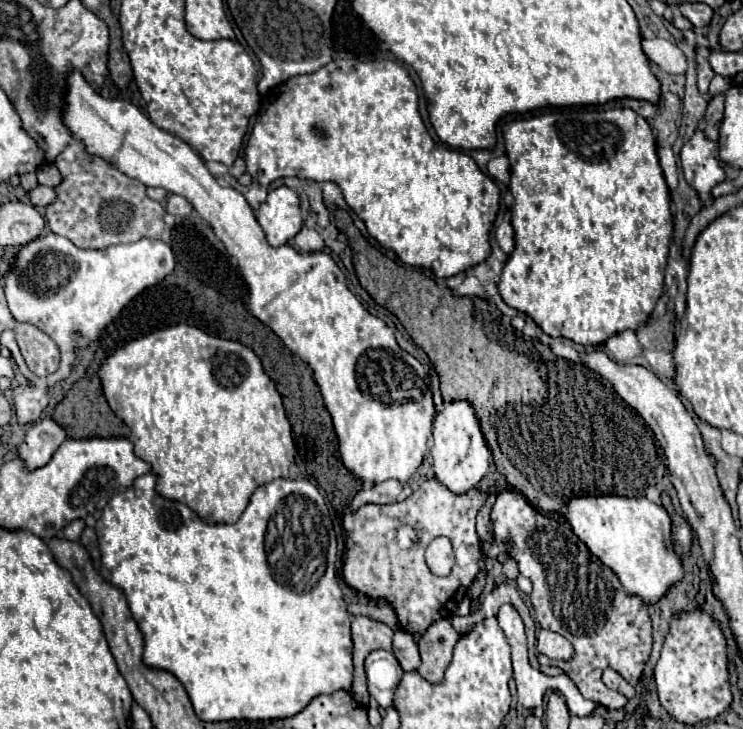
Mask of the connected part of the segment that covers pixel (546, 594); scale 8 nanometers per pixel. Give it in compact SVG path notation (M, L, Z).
M516 491L500 493L492 507L492 525L496 539L514 541L510 555L518 561L520 573L534 585L530 599L536 621L542 629L564 635L574 647L572 659L552 661L540 655L540 665L560 667L586 699L610 705L612 709L624 707L628 699L620 693L612 693L602 683L602 671L612 667L630 685L640 681L644 663L652 651L652 623L646 603L622 589L614 571L580 543L568 523L544 517L528 505L524 495Z

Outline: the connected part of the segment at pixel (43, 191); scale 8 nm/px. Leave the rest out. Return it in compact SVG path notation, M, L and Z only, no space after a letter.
M38 185L36 189L30 191L30 201L32 201L32 205L36 205L36 207L48 207L48 205L52 205L52 203L56 201L56 193L54 193L54 189L50 189L50 187Z

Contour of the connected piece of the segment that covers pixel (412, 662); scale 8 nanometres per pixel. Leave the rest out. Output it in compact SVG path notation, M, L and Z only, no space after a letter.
M396 629L394 631L394 641L392 641L392 653L396 655L396 659L400 661L404 671L416 671L420 665L420 655L418 655L418 645L414 641L414 637L404 631L404 629Z

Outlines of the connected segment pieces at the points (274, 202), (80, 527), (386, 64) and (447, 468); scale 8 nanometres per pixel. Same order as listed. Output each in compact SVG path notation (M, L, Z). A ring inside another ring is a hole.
M282 185L268 191L268 199L260 205L256 215L272 247L286 245L302 229L302 211L296 191Z
M76 519L76 521L72 521L70 525L66 525L66 529L64 529L64 537L70 539L70 541L78 541L82 531L84 531L84 521L82 521L82 519Z
M336 59L336 61L330 61L328 65L324 65L316 73L292 77L286 83L282 83L282 85L274 87L272 91L268 91L268 95L262 99L262 105L260 105L256 121L254 121L254 129L252 129L248 145L246 145L246 165L248 165L248 173L252 175L252 181L256 181L260 185L270 185L272 181L282 179L282 177L302 177L302 179L310 179L310 181L334 181L342 189L344 201L366 223L368 233L380 245L384 245L386 249L396 251L398 257L408 265L418 265L418 267L432 269L436 277L458 275L458 273L466 271L468 267L474 267L474 265L482 263L490 255L488 235L490 235L490 229L492 229L496 213L498 213L500 191L498 191L496 183L478 169L478 165L474 163L472 157L468 157L462 151L450 149L446 145L436 145L434 143L434 139L426 131L426 127L422 123L422 117L418 113L416 85L410 79L408 69L398 61L390 61L390 59L386 59L386 61Z
M468 401L448 403L434 417L434 435L432 435L430 455L434 459L432 467L436 473L436 479L456 495L462 495L462 493L474 489L478 485L478 481L488 473L492 453L488 449L486 437L482 433L480 419Z

